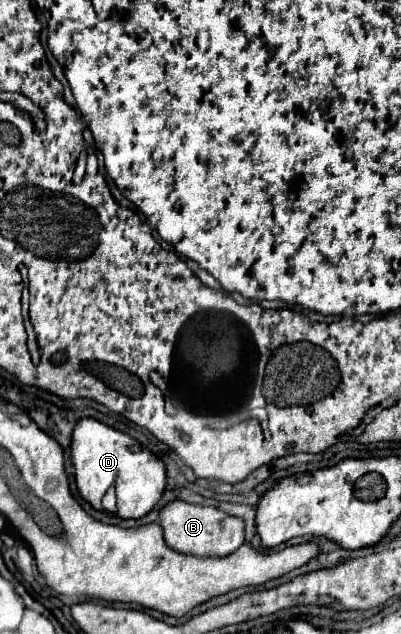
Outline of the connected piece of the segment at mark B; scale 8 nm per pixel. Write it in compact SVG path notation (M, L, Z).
M172 501L158 513L158 523L164 531L164 541L178 553L196 557L224 557L236 551L244 543L244 521L222 513L214 507L190 505L184 501Z

